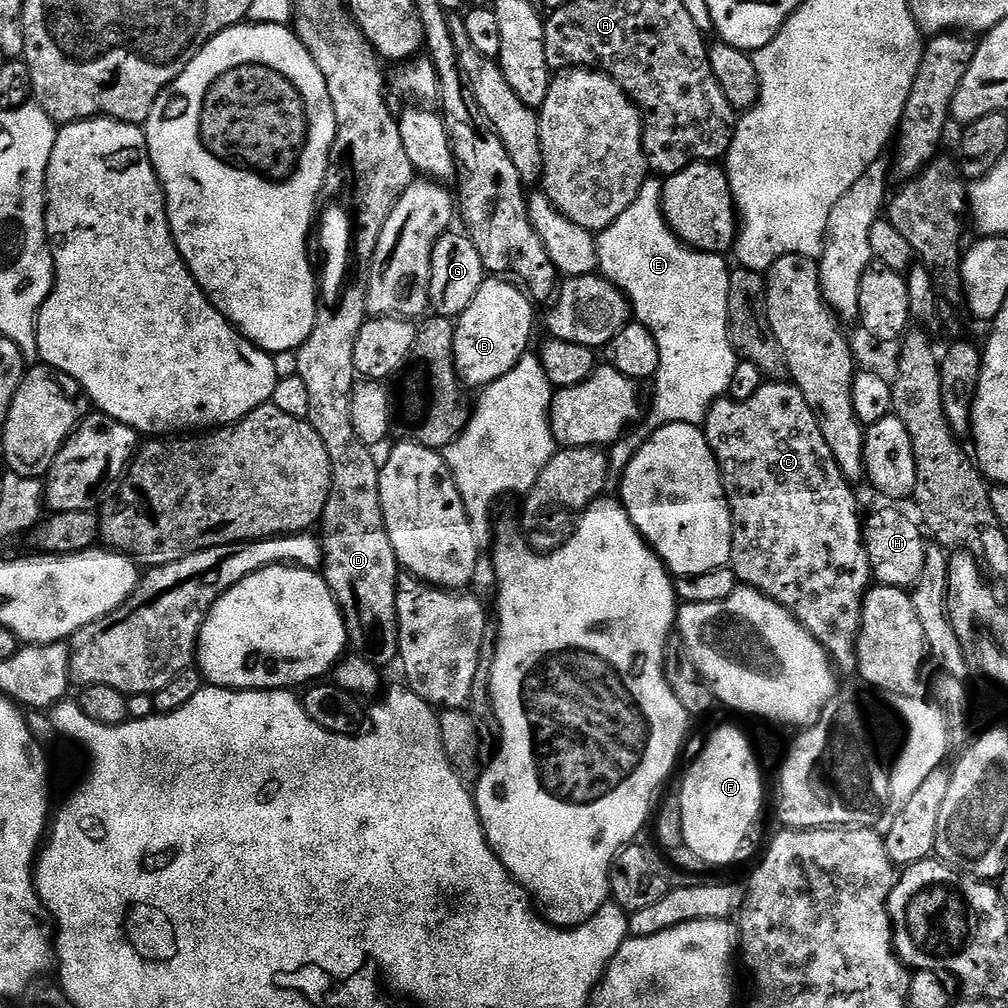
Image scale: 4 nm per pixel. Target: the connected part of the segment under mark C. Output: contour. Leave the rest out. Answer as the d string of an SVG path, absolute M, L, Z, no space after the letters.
M766 382L754 394L754 398L733 400L725 398L716 400L703 422L704 436L710 442L712 453L720 467L720 477L724 483L724 493L732 511L732 558L730 567L741 585L757 588L764 596L778 602L788 612L791 612L804 629L820 643L837 669L841 673L857 667L854 649L856 637L860 635L860 615L864 605L864 593L870 587L872 567L864 549L864 533L862 531L862 515L856 509L856 496L852 493L853 485L842 473L830 446L826 446L826 438L822 438L822 430L818 426L818 418L806 402L802 390L798 390L791 382Z

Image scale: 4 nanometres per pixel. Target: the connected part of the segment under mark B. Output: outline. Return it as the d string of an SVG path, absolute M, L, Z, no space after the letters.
M485 278L482 286L478 286L478 294L474 294L474 302L466 306L466 310L455 321L454 334L454 362L456 373L469 389L483 390L488 385L498 382L529 351L528 343L532 340L532 308L533 301L528 299L526 293L510 281L503 278Z

